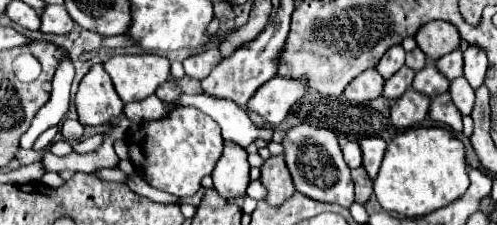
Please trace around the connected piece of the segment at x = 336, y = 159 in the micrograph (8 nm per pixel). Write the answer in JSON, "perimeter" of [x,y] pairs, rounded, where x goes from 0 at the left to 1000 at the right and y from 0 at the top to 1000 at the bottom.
{"perimeter":[[[606,547],[586,582],[577,582],[569,653],[573,653],[573,724],[594,796],[594,840],[602,858],[646,902],[678,902],[686,920],[706,920],[710,902],[706,760],[690,716],[678,600],[670,582]]]}

